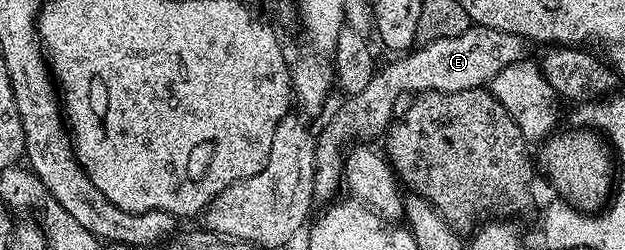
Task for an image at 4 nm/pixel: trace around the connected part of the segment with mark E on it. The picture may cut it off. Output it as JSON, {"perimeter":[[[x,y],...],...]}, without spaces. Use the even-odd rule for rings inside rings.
{"perimeter":[[[471,25],[460,36],[448,39],[435,40],[405,55],[385,67],[383,65],[375,72],[373,79],[369,80],[369,85],[364,91],[346,97],[345,101],[331,118],[331,122],[324,128],[322,134],[318,135],[315,147],[315,174],[314,174],[314,194],[318,201],[324,202],[334,199],[335,192],[343,184],[343,151],[339,140],[353,140],[361,142],[369,140],[365,138],[382,137],[390,127],[395,116],[393,112],[399,98],[405,93],[420,94],[429,91],[467,91],[486,87],[493,76],[507,68],[509,64],[519,63],[527,57],[528,39],[523,38],[517,33],[501,32],[499,29],[489,28],[488,26]]]}

